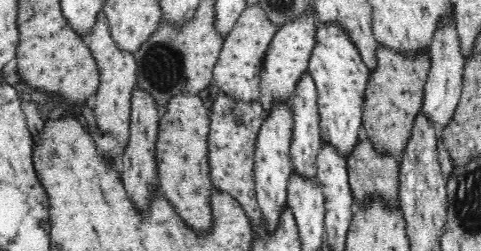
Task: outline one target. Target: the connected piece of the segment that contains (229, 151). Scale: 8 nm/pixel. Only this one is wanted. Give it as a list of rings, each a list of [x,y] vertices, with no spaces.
[[[223,92],[214,102],[210,117],[208,158],[212,186],[233,196],[244,208],[253,226],[263,222],[254,184],[254,151],[265,118],[263,104],[259,100],[243,103],[241,100],[234,100],[232,96],[226,96]]]

